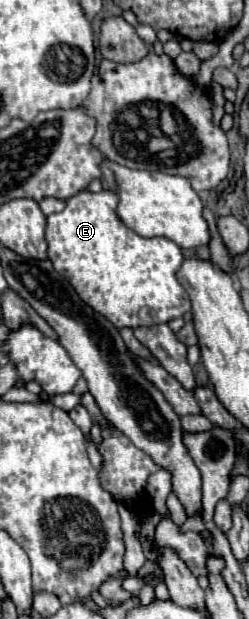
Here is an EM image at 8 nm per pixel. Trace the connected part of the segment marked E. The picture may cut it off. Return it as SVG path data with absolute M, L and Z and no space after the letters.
M80 191L66 201L64 211L48 215L46 243L48 259L54 269L64 275L76 289L80 299L94 311L104 315L114 327L152 327L158 323L168 323L174 317L182 317L190 311L190 299L184 287L176 279L176 271L182 265L182 249L166 237L142 237L130 231L116 215L118 195L112 191Z

